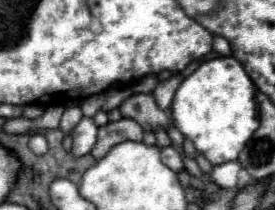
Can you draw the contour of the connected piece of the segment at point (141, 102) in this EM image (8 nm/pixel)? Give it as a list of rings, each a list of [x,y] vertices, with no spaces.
[[[134,94],[126,98],[118,110],[122,112],[122,118],[130,118],[138,122],[144,132],[156,132],[156,130],[170,128],[168,112],[158,108],[152,94]]]

